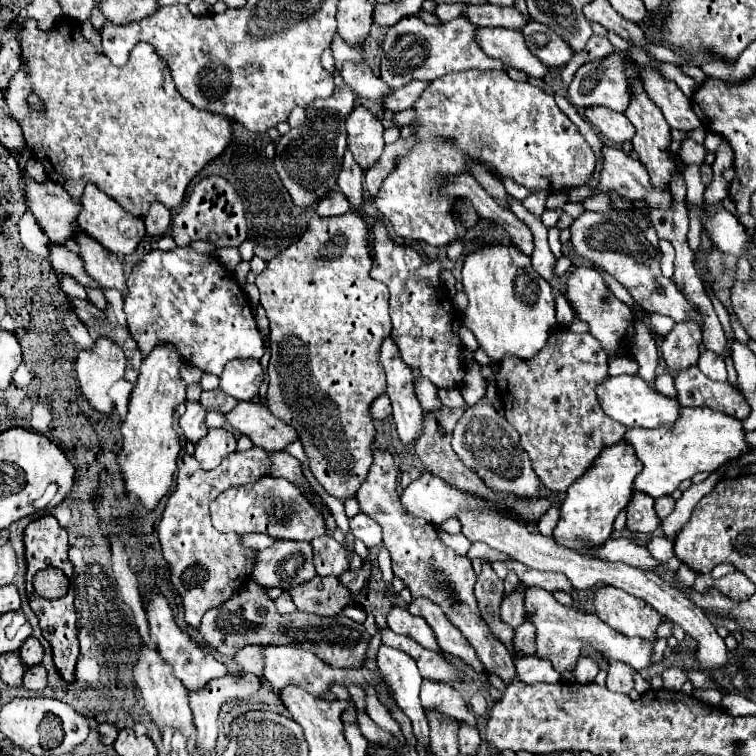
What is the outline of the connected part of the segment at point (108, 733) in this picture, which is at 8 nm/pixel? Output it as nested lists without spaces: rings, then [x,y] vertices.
[[[104,722],[98,726],[98,732],[100,732],[100,742],[102,744],[112,744],[118,736],[118,726],[112,724],[112,722]]]

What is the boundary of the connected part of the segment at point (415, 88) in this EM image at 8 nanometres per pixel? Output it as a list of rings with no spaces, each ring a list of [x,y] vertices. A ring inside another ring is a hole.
[[[412,80],[406,86],[398,88],[392,92],[390,98],[386,98],[386,102],[382,104],[384,110],[406,110],[406,108],[414,108],[414,104],[418,102],[418,98],[422,96],[422,92],[428,88],[428,82],[422,80]]]

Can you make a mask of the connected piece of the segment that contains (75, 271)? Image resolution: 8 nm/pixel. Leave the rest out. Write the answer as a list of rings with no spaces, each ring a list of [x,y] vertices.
[[[52,246],[50,252],[52,252],[52,256],[50,256],[52,268],[54,268],[60,276],[66,276],[66,274],[68,274],[68,276],[72,276],[78,284],[82,284],[84,288],[96,288],[96,286],[98,286],[98,284],[88,276],[82,258],[80,258],[76,252],[68,250],[66,246]]]

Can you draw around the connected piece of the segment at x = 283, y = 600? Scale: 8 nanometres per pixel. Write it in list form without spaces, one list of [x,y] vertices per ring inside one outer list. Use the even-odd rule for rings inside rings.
[[[284,592],[284,594],[282,594],[280,598],[276,598],[274,602],[276,602],[276,610],[278,610],[280,614],[290,614],[290,612],[296,610],[296,606],[294,606],[294,602],[292,602],[292,598],[290,598],[288,592]]]

